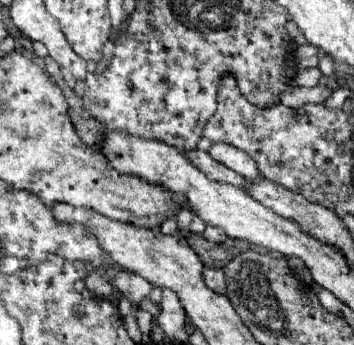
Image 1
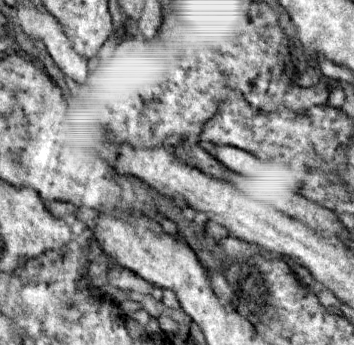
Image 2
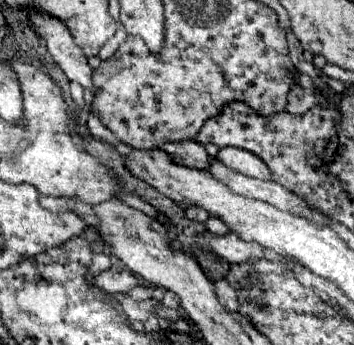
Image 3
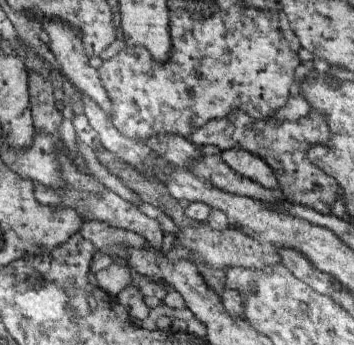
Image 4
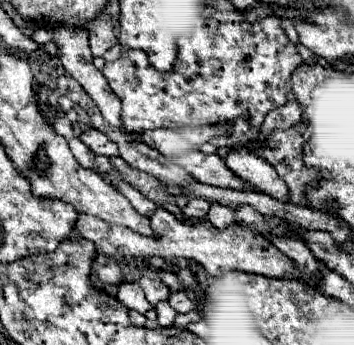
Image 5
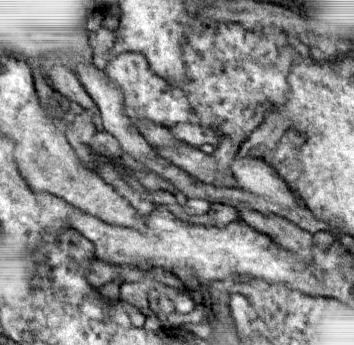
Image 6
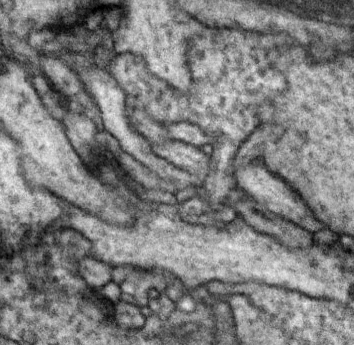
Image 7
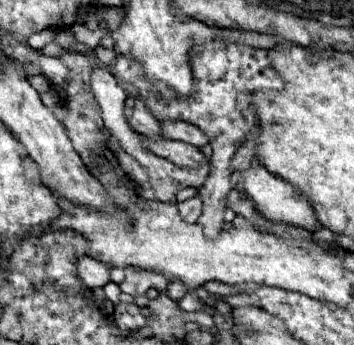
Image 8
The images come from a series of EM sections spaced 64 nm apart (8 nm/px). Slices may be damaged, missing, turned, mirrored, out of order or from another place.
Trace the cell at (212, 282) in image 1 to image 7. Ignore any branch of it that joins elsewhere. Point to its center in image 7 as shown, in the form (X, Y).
(253, 331)

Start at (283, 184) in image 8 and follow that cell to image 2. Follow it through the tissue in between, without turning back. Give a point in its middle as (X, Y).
(239, 162)

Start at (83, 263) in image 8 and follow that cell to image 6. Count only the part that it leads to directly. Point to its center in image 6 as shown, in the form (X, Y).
(100, 273)

